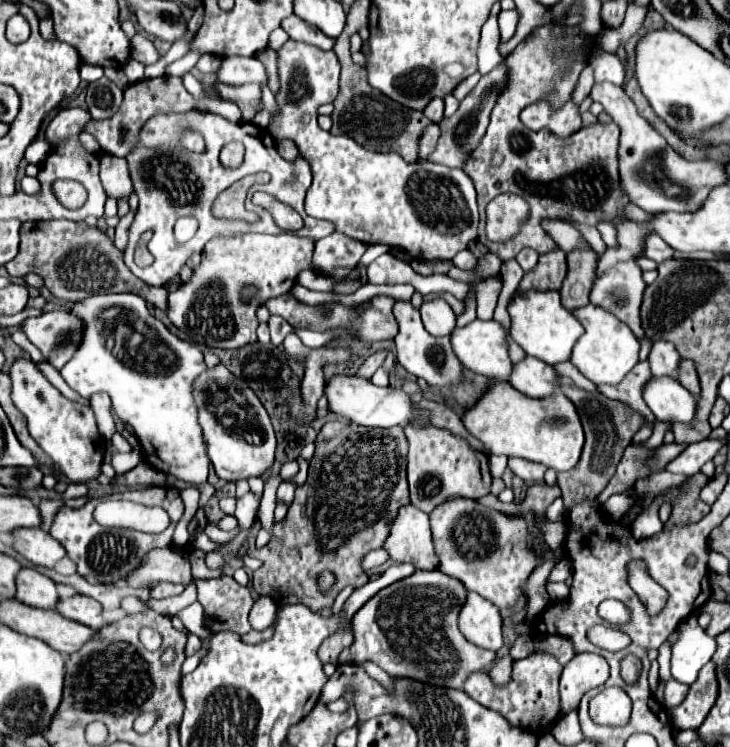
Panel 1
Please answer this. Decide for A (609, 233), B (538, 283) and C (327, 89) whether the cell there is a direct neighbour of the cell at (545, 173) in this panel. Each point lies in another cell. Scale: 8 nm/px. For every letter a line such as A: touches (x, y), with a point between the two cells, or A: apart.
A: touches (606, 221)
B: touches (549, 251)
C: touches (467, 175)

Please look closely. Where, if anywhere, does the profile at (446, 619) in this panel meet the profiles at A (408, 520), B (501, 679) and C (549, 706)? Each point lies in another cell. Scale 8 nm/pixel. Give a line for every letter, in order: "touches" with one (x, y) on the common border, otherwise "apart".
A: touches (426, 570)
B: touches (492, 664)
C: touches (470, 674)

